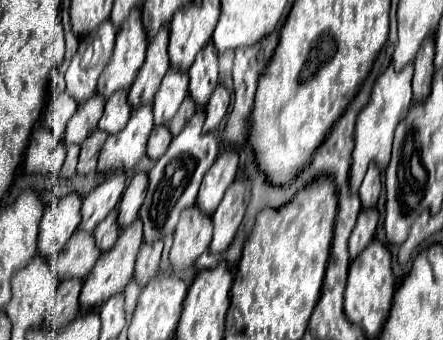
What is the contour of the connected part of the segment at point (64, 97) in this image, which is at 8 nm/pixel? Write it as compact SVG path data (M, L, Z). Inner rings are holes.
M61 92L49 106L47 106L47 126L51 128L51 132L55 132L59 138L65 136L65 128L69 118L75 114L77 110L77 102L73 96L69 96L67 92Z

